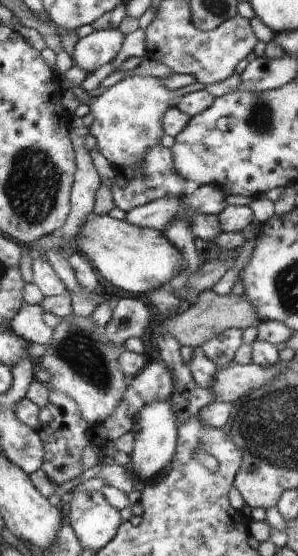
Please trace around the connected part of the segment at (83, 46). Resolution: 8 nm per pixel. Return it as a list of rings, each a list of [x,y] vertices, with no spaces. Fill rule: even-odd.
[[[118,29],[94,30],[75,44],[71,54],[73,65],[89,75],[102,65],[114,61],[122,51],[124,38],[125,35]]]

